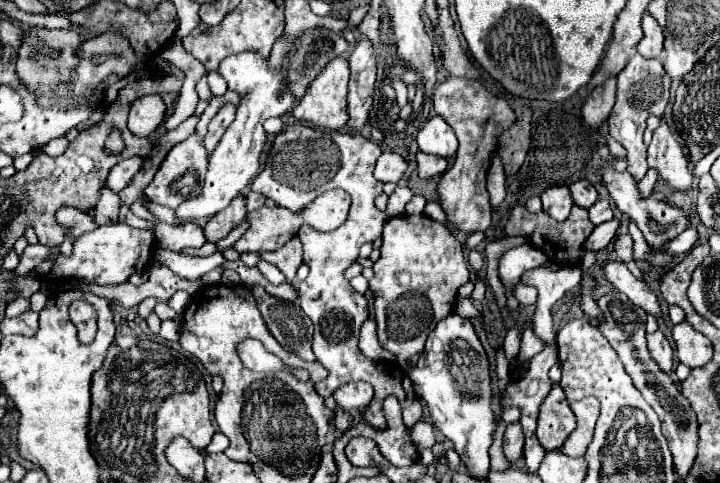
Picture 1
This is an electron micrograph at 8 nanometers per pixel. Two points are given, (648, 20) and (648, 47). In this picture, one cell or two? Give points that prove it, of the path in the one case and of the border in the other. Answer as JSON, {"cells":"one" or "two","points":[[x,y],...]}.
{"cells":"one","points":[[651,43]]}

